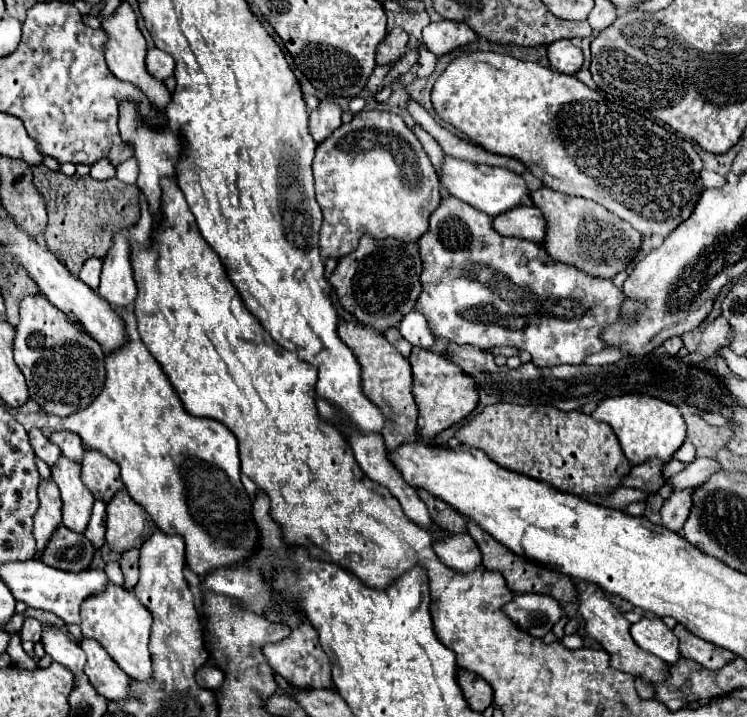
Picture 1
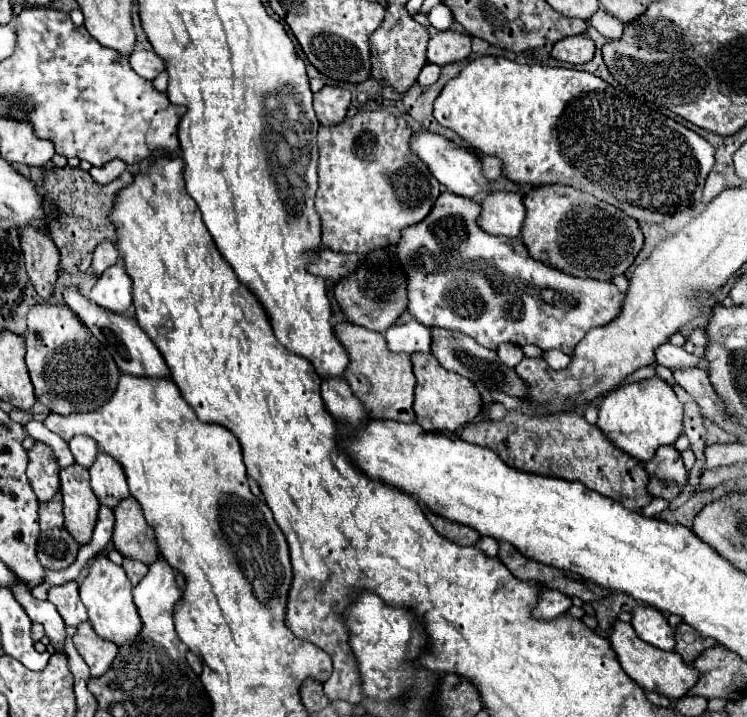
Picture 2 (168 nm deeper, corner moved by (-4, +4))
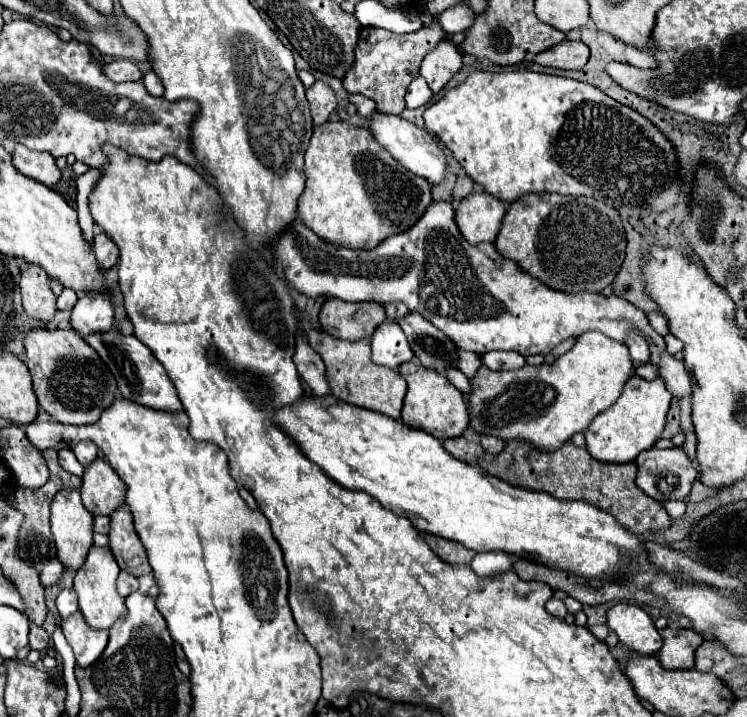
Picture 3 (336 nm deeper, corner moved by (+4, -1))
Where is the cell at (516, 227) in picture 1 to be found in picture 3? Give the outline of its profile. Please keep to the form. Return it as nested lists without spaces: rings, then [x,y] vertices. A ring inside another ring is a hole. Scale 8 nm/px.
[[[470,193],[456,207],[456,225],[468,243],[492,243],[500,231],[504,203],[488,193]]]

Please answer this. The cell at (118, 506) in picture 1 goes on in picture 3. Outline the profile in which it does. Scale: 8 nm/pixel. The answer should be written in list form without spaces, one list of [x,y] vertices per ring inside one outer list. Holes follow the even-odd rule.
[[[128,505],[118,507],[110,515],[110,519],[112,519],[110,533],[108,533],[110,549],[112,549],[120,569],[132,573],[134,577],[150,573],[148,555],[146,555],[146,549],[144,549],[140,537],[134,531],[132,513],[130,513]]]

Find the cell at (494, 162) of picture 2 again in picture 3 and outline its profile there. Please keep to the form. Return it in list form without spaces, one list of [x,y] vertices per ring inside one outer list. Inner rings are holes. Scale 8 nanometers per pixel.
[[[458,177],[458,181],[456,181],[456,185],[454,185],[454,189],[452,189],[452,203],[454,201],[460,201],[460,199],[464,199],[468,193],[472,193],[472,189],[474,189],[474,181],[470,179],[470,177]]]

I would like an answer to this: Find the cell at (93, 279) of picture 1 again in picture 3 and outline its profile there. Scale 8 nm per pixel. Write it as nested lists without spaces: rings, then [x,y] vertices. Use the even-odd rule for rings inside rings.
[[[106,233],[96,235],[94,241],[92,241],[92,247],[94,247],[94,253],[96,253],[96,257],[98,257],[98,263],[100,263],[104,269],[112,269],[112,267],[118,263],[116,243],[112,243],[112,239],[110,239]]]

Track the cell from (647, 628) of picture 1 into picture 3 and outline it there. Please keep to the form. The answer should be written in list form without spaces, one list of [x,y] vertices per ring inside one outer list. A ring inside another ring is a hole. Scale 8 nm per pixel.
[[[618,603],[608,609],[606,625],[618,635],[618,641],[632,653],[654,655],[662,647],[662,637],[658,635],[650,615],[628,603]]]

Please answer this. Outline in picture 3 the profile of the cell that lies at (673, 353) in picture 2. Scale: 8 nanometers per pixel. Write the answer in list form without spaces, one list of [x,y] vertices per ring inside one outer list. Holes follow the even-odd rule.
[[[632,331],[626,337],[624,343],[628,345],[630,357],[632,357],[636,363],[648,362],[648,357],[650,357],[650,345],[648,345],[648,341],[646,341],[644,335]]]

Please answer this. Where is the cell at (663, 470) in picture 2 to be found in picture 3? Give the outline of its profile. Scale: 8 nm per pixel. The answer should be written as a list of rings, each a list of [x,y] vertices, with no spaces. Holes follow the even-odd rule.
[[[670,447],[670,449],[648,449],[638,455],[638,475],[636,485],[650,495],[656,501],[672,501],[672,499],[686,499],[686,495],[692,489],[692,483],[698,477],[698,471],[692,463],[692,459],[684,453],[682,447]]]

